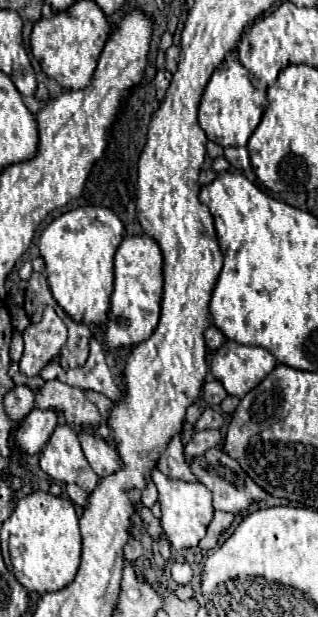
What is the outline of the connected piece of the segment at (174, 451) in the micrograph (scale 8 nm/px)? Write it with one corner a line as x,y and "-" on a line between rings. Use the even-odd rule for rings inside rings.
175,436
175,438
171,440
171,444
169,444
167,450
163,452
163,456
161,456
157,468
159,468
163,474
167,474
169,478
191,480
191,482
197,480
197,478
191,474
189,464
187,464
185,458
183,458
183,448
181,448
181,440
179,440
179,436

